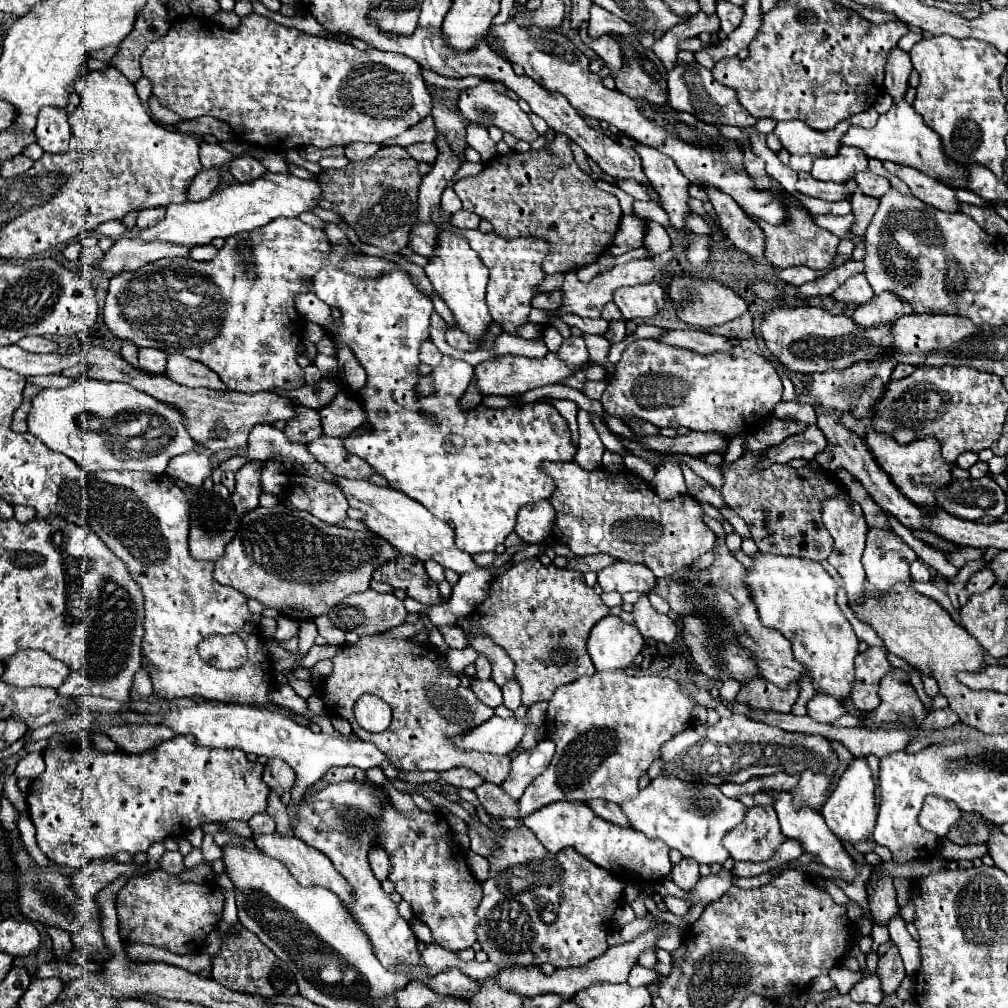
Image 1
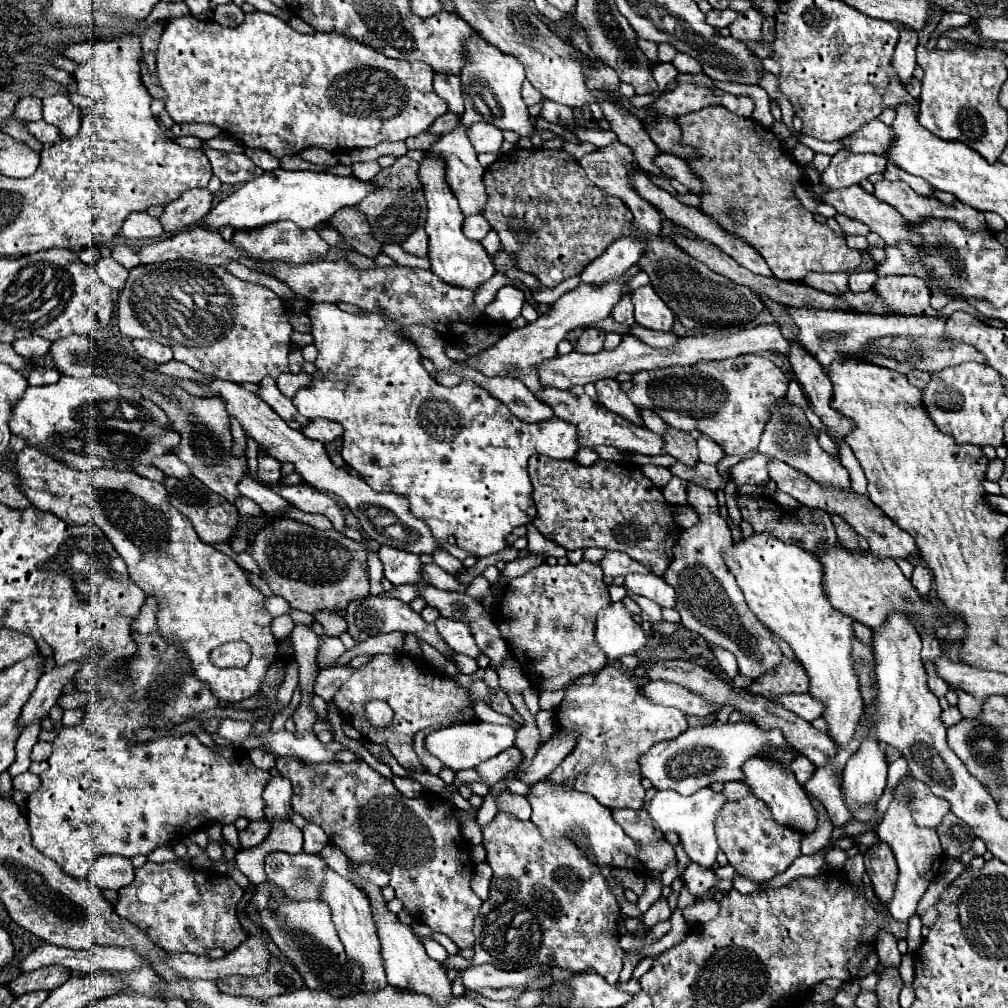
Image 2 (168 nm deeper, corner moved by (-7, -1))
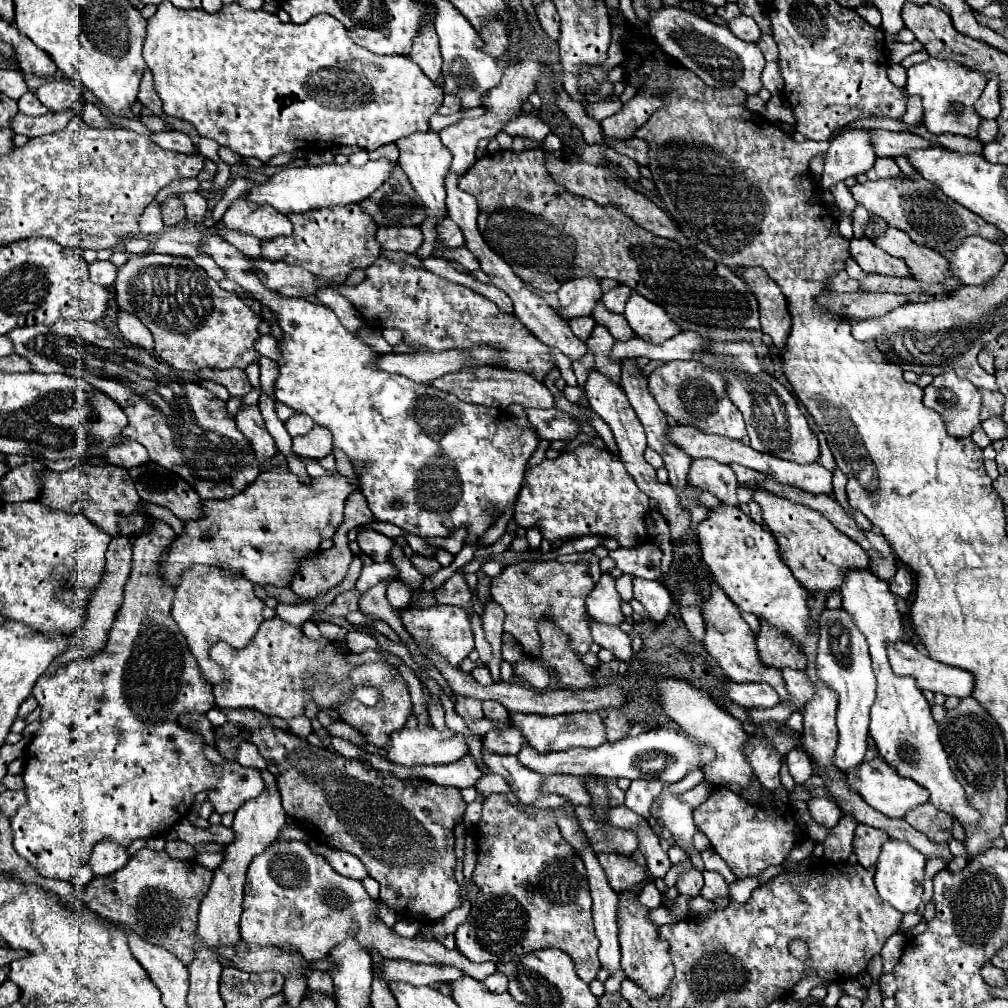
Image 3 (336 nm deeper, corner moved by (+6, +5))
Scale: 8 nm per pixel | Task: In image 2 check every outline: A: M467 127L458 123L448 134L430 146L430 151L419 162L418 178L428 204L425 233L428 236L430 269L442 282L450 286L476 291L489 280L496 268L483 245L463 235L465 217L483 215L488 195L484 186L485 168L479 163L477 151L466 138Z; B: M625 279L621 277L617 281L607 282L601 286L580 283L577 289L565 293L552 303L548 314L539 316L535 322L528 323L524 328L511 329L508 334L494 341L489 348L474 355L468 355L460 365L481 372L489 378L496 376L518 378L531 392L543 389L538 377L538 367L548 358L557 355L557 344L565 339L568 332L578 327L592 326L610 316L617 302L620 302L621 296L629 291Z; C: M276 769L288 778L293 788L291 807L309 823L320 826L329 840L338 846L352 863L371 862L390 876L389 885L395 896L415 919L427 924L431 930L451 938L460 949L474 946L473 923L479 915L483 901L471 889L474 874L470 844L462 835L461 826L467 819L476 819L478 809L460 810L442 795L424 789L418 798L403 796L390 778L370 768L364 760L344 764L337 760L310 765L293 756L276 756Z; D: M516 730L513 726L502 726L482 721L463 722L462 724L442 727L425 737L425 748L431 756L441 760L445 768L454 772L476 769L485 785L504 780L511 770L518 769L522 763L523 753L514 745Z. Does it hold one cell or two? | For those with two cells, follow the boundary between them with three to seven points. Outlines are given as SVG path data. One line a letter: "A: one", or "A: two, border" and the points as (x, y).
A: two, border (429, 151), (438, 154), (444, 160), (446, 182), (456, 198), (460, 211), (466, 216)
B: one
C: one
D: two, border (514, 745), (482, 761), (476, 768)

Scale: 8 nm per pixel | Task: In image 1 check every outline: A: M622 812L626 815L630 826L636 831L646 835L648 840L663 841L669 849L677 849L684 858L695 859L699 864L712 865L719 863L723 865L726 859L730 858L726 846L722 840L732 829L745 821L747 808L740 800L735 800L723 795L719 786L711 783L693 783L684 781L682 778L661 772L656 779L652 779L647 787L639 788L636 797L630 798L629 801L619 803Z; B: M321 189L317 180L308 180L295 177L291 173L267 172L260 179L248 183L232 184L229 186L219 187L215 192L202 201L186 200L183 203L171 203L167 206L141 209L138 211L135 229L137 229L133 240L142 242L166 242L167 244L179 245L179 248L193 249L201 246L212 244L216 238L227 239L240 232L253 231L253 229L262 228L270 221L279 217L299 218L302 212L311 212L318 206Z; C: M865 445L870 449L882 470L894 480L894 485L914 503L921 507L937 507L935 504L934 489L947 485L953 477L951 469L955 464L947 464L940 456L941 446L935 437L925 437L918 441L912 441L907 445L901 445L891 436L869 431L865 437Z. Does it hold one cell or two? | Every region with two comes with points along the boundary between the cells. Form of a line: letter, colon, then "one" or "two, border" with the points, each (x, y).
A: one
B: two, border (165, 206), (164, 215), (161, 219), (150, 226), (137, 230)
C: one

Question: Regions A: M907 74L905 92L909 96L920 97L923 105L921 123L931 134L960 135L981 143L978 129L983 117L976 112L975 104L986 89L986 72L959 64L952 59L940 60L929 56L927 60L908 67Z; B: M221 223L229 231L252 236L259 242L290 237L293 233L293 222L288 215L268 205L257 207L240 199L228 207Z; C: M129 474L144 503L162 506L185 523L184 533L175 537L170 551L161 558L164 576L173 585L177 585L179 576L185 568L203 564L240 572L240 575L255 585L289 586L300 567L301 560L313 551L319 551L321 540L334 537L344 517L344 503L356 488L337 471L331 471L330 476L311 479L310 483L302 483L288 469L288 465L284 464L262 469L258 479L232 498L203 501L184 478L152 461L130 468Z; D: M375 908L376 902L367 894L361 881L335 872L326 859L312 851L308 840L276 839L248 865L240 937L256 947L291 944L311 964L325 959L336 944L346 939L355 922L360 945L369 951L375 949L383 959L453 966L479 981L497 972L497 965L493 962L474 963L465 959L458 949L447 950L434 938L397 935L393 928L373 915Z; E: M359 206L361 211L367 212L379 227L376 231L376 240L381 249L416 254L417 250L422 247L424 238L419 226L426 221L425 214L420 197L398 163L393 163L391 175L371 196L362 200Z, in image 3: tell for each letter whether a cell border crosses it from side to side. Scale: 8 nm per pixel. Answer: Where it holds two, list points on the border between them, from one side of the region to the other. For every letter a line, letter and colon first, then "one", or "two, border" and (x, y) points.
A: one
B: one
C: two, border (203, 501), (202, 515), (185, 523)
D: one
E: two, border (418, 226), (389, 225), (379, 228)

